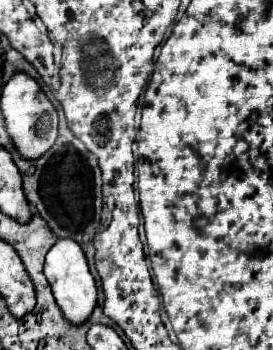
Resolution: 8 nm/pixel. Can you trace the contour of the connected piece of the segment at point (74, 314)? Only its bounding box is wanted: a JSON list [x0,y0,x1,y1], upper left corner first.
[44,239,96,323]

